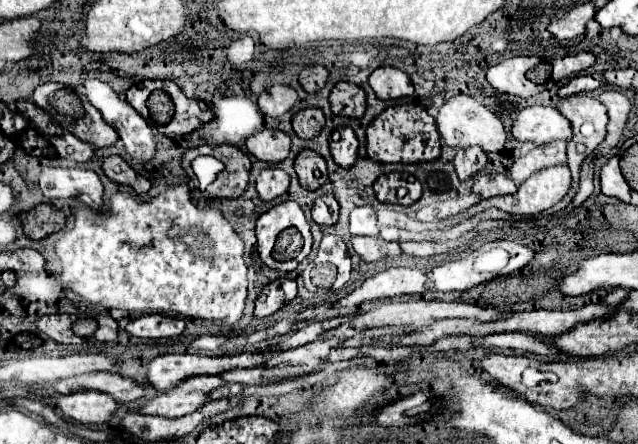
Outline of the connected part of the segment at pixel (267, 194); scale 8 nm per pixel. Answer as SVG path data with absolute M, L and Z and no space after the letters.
M268 168L268 170L262 170L258 174L256 192L264 202L270 202L270 200L282 196L288 190L288 184L290 184L290 178L284 170Z

